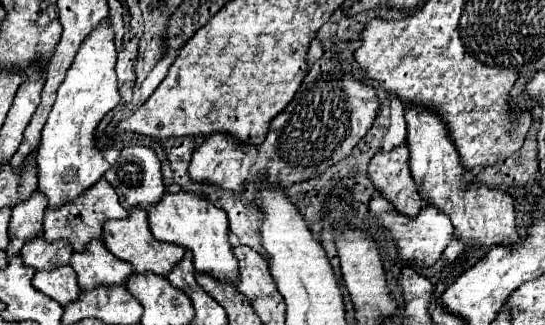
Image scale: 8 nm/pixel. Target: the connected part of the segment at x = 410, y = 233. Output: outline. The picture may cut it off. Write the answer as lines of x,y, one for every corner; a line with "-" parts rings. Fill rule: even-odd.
378,195
378,197
374,197
374,199
370,201
370,205
368,205
368,217
378,219
378,221
392,233
394,243
396,243
396,247
398,247
398,259
404,261
404,263
408,263
408,265
412,265
412,267
418,267
418,269
434,265
434,263
440,259
442,251
444,251
444,249
450,245
450,241
454,239
454,227
452,227
452,223
450,223
448,215
444,215
442,211
438,211
436,207
430,207
430,205
424,207
424,209
418,213
418,217
408,219
408,217
396,213
394,207
392,207
384,197

